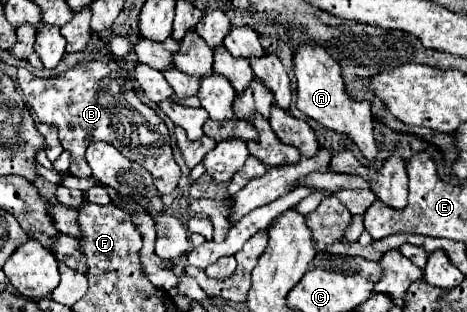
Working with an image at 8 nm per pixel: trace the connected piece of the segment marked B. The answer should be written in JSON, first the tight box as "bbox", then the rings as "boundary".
{"bbox":[18,57,180,193],"boundary":[[[110,57],[78,63],[56,79],[38,79],[26,69],[18,69],[18,83],[38,121],[58,129],[62,147],[72,155],[72,163],[68,167],[70,175],[90,177],[92,169],[88,167],[84,153],[90,143],[106,141],[130,161],[140,163],[154,177],[154,185],[160,193],[170,193],[176,189],[180,181],[180,167],[172,157],[166,125],[152,107],[138,99],[130,79],[114,81]]]}

